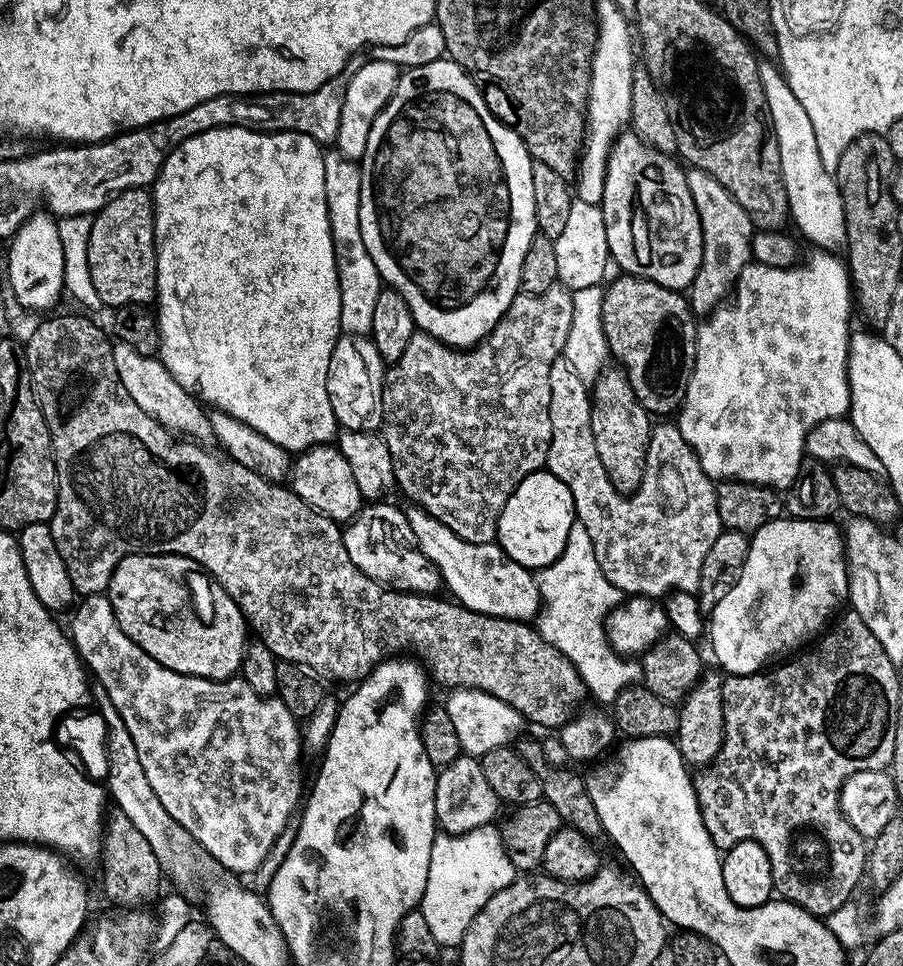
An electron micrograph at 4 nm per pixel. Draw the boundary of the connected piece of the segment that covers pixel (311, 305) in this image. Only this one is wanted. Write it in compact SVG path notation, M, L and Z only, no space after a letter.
M215 128L206 130L202 134L194 134L194 138L186 138L168 153L164 165L156 173L156 179L151 185L152 209L154 210L154 226L156 227L156 298L154 311L156 320L160 324L160 351L158 358L174 374L174 382L192 393L197 400L203 402L209 409L225 412L258 430L270 442L282 446L290 454L299 454L308 451L309 448L318 448L322 444L332 444L338 436L338 425L334 410L331 409L329 395L326 392L326 374L329 367L330 354L334 351L335 342L342 335L339 322L339 280L338 270L335 264L334 242L331 238L330 218L327 216L327 202L325 193L325 175L323 173L323 158L325 149L314 138L297 132L256 132L253 128Z

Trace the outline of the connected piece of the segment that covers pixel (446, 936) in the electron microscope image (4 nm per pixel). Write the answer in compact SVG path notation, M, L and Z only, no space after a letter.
M499 827L475 828L461 836L437 835L430 850L430 870L426 878L426 890L418 905L418 911L429 925L430 934L433 935L436 944L445 949L459 947L470 922L480 913L482 906L486 906L486 902L490 902L490 898L494 898L498 890L510 886L517 876L516 868L504 849Z

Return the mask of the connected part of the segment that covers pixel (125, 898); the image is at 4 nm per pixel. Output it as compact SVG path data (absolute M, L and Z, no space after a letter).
M118 810L113 811L113 816L111 813L106 820L103 864L104 892L114 903L144 904L147 900L155 901L161 895L162 869L158 858L154 858L154 850L150 850L150 842L146 842L146 838L134 827L134 822L130 822L130 818Z

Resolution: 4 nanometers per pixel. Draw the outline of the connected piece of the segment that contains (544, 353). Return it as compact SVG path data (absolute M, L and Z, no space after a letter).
M563 286L550 290L542 290L542 294L524 292L510 302L506 314L494 326L489 336L485 336L479 344L461 350L452 348L433 336L417 330L406 345L402 358L391 365L384 374L384 389L382 390L382 435L386 446L390 450L390 458L394 466L396 484L412 499L413 505L426 509L438 522L450 526L458 538L475 544L491 544L496 539L496 523L510 498L510 494L530 474L541 471L548 463L548 447L552 437L550 426L550 366L563 353L566 346L566 334L570 334L570 318L574 314L572 292Z

